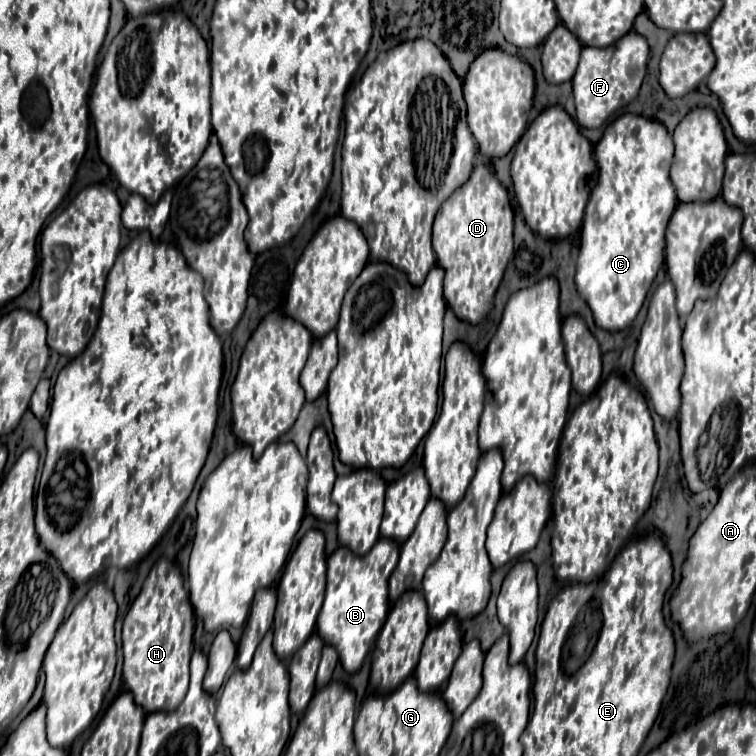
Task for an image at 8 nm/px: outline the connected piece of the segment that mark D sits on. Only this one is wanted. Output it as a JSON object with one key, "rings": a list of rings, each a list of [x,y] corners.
{"rings":[[[476,165],[470,179],[458,187],[438,209],[432,247],[437,264],[444,267],[444,297],[458,319],[478,323],[492,307],[506,263],[514,256],[514,212],[508,191],[486,165]]]}

